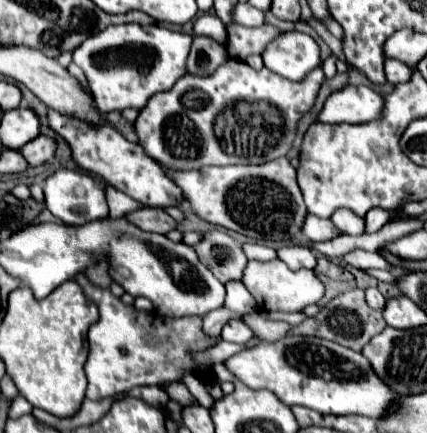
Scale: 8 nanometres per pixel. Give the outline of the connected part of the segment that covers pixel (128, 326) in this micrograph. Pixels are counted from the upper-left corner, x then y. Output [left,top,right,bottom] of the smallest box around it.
[76,273,218,401]

